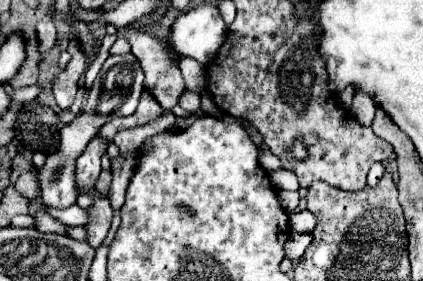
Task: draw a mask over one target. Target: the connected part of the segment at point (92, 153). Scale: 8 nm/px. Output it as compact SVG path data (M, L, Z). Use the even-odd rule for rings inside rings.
M96 136L84 150L84 154L76 162L76 184L80 186L94 186L100 176L100 160L108 148L108 140Z

